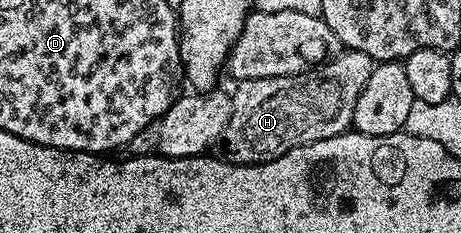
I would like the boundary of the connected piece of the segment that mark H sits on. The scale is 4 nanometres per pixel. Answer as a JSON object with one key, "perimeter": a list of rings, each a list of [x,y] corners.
{"perimeter":[[[345,49],[342,50],[341,54],[332,56],[328,63],[323,63],[320,67],[314,67],[312,71],[302,71],[300,75],[292,75],[291,77],[259,77],[258,79],[240,80],[240,82],[236,84],[237,88],[231,91],[233,108],[231,109],[231,117],[227,121],[227,127],[223,136],[223,144],[225,143],[225,151],[223,151],[224,158],[228,159],[230,163],[239,163],[242,167],[249,167],[253,163],[275,161],[279,157],[283,157],[283,153],[287,153],[299,145],[311,145],[315,141],[327,141],[327,137],[342,135],[342,133],[352,128],[355,101],[359,101],[359,93],[363,93],[363,89],[371,77],[374,66],[375,60],[367,57],[367,53]]]}

